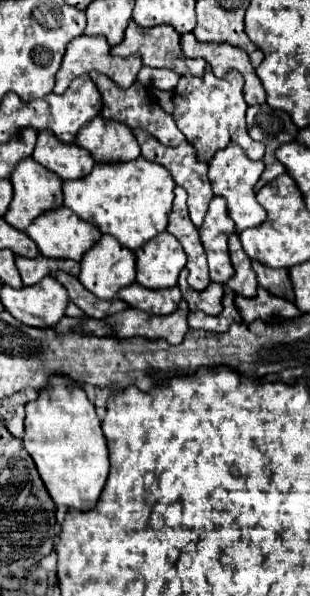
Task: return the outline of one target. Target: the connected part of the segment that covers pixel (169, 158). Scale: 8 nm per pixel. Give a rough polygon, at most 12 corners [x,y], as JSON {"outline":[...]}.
{"outline":[[143,129],[133,131],[141,157],[163,165],[189,195],[195,227],[213,199],[207,163],[183,141],[165,147]]}

